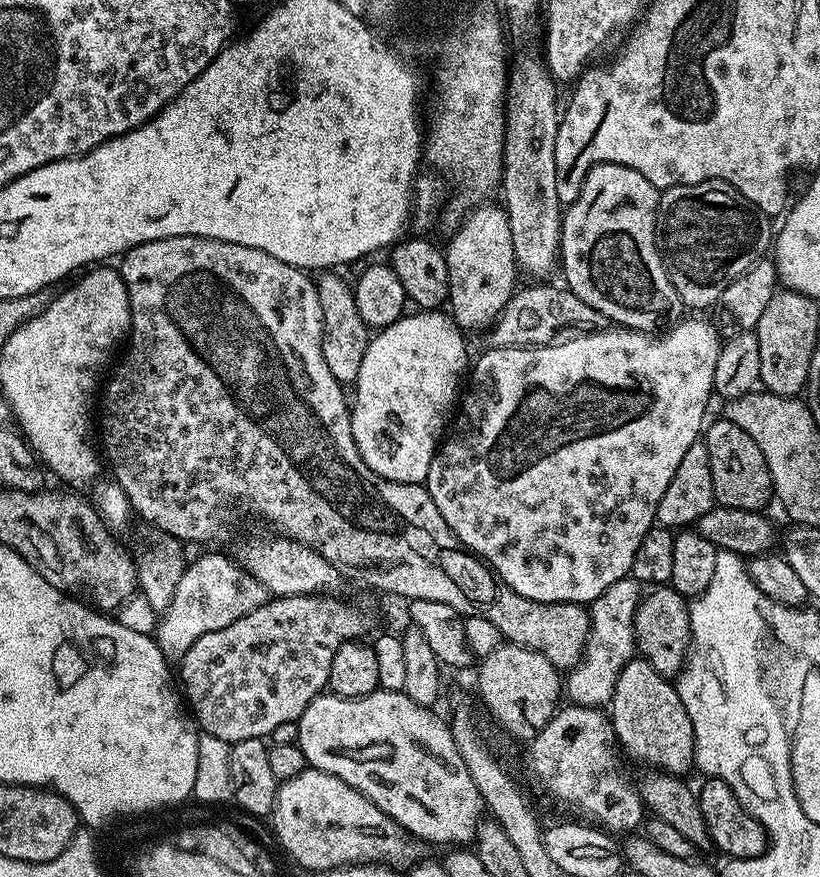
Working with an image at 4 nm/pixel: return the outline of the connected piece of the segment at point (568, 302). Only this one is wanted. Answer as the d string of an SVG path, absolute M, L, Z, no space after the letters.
M540 282L537 288L513 291L510 302L487 333L488 344L493 348L541 348L543 344L555 344L561 338L571 338L585 332L598 332L605 327L604 316L586 306L567 287L551 288L548 282Z

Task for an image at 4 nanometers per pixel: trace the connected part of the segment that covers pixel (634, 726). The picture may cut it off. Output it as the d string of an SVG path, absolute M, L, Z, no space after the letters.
M634 658L618 674L618 686L610 701L612 729L616 731L619 747L636 760L648 764L649 769L671 772L683 777L693 771L696 763L694 750L694 726L682 698L676 692L675 683L669 677L658 674L654 666L643 658Z

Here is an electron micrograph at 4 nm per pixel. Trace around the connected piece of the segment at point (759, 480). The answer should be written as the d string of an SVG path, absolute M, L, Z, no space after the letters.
M719 418L707 425L702 436L706 454L710 454L710 478L714 482L714 498L722 508L737 508L758 512L773 503L771 471L767 468L766 458L758 443L750 438L746 430L734 422Z

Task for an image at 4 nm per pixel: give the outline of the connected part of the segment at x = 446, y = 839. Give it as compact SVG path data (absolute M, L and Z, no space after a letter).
M377 690L371 692L368 696L359 696L358 698L346 698L345 696L337 696L335 694L321 694L312 699L306 706L304 713L300 715L300 719L296 724L296 743L299 744L302 754L306 754L308 759L308 767L317 768L326 774L334 774L338 778L342 778L342 782L346 782L352 788L357 788L366 798L370 798L374 802L374 806L378 806L378 810L382 810L394 822L398 822L398 826L402 826L409 836L417 841L425 842L429 840L432 844L452 844L448 846L468 846L476 839L476 832L482 823L482 815L485 811L484 801L478 794L478 786L474 786L474 778L470 778L470 770L466 770L466 762L462 762L462 754L458 754L458 746L452 737L452 729L449 721L443 720L440 716L435 716L432 708L424 708L418 702L414 702L404 691L402 692L386 692Z

